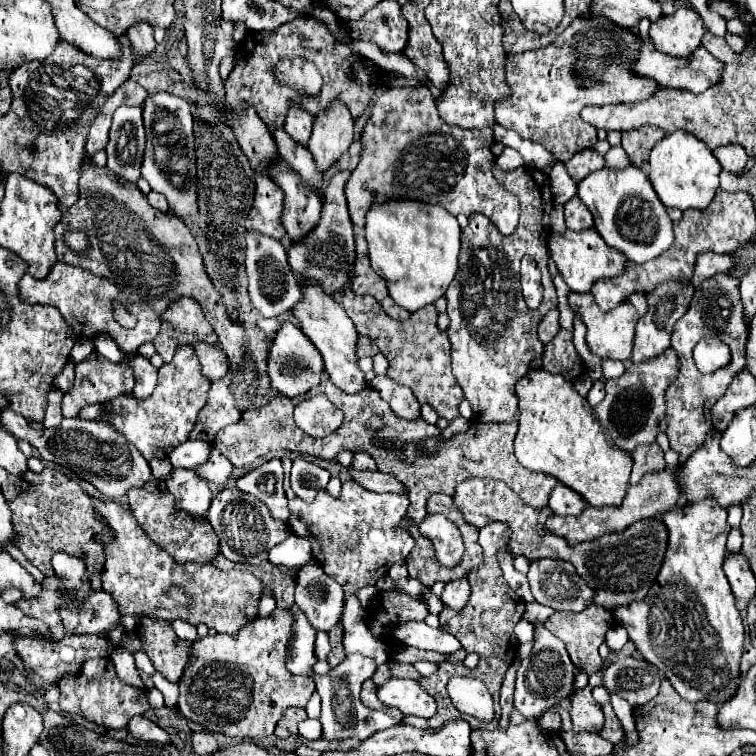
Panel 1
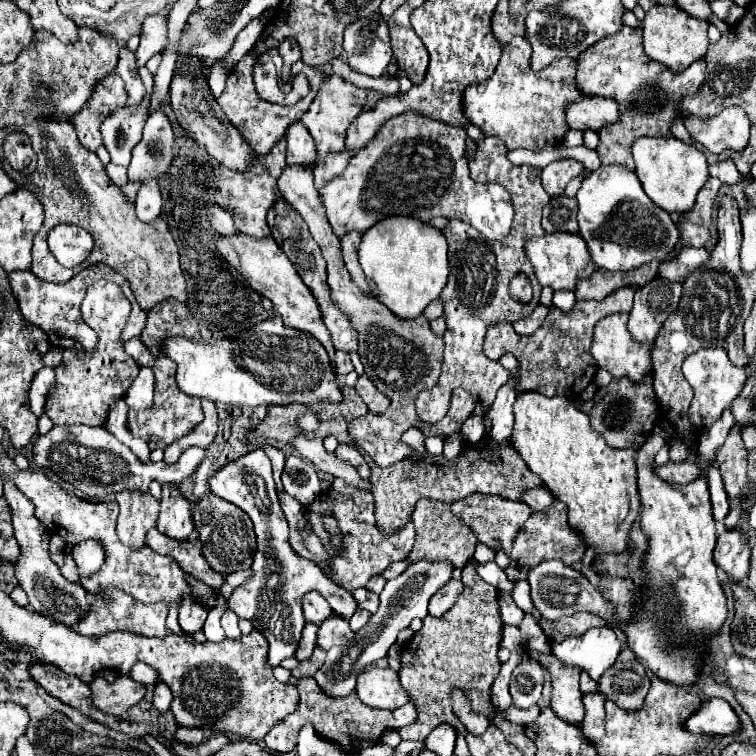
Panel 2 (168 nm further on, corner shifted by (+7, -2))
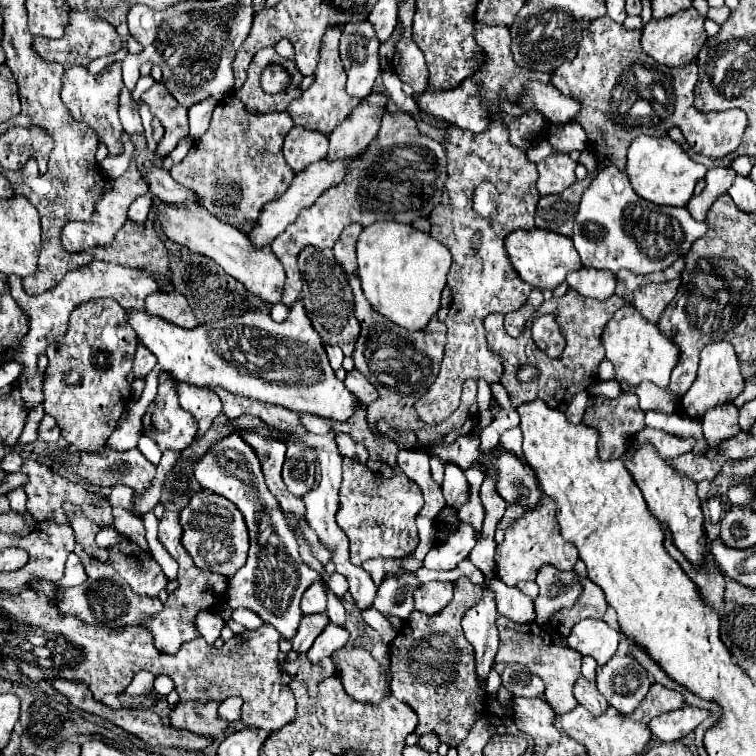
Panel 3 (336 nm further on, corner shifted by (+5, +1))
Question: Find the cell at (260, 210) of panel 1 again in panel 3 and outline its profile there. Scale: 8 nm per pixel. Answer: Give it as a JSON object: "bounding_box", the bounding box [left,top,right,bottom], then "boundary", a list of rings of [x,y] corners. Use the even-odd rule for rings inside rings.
{"bounding_box":[170,95,294,233],"boundary":[[[228,95],[226,99],[222,99],[222,103],[216,105],[208,131],[192,145],[188,155],[170,169],[170,175],[178,185],[196,193],[198,203],[206,207],[212,215],[216,215],[220,221],[230,223],[244,233],[250,233],[262,207],[268,201],[280,197],[288,189],[290,181],[294,179],[294,171],[286,167],[282,155],[282,139],[286,137],[286,131],[290,131],[292,125],[294,123],[288,113],[262,113],[262,115],[250,113],[240,99]]]}

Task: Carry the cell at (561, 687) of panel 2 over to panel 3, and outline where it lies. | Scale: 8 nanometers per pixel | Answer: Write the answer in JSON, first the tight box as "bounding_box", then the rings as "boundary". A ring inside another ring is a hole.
{"bounding_box":[496,615,580,713],"boundary":[[[498,615],[498,635],[500,635],[500,649],[496,653],[496,663],[524,663],[534,675],[540,675],[540,679],[546,683],[544,699],[554,709],[554,713],[566,713],[578,705],[578,701],[572,695],[572,685],[580,677],[580,659],[578,651],[564,649],[554,645],[548,631],[544,631],[536,623],[520,625],[504,615]]]}

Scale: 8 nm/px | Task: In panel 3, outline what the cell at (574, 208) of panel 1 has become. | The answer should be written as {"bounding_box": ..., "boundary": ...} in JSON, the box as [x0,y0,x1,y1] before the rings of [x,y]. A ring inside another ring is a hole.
{"bounding_box":[534,181,584,237],"boundary":[[[576,181],[572,187],[568,187],[558,195],[540,197],[536,207],[536,217],[534,217],[536,227],[570,237],[582,191],[584,189],[580,181]]]}

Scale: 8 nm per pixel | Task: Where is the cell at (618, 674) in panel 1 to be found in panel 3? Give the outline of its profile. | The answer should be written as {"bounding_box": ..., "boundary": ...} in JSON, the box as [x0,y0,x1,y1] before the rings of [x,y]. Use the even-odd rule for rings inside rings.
{"bounding_box":[596,655,650,715],"boundary":[[[614,655],[596,671],[598,691],[606,697],[608,705],[618,709],[622,715],[630,715],[648,693],[650,679],[646,669],[630,655]]]}

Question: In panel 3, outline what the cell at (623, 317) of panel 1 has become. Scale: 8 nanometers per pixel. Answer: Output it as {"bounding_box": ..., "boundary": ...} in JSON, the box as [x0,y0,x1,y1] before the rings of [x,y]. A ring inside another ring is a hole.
{"bounding_box":[602,305,680,389],"boundary":[[[624,305],[606,325],[602,335],[602,345],[606,349],[606,359],[616,367],[616,381],[628,381],[630,387],[636,387],[640,381],[652,381],[654,385],[668,389],[670,373],[678,363],[680,349],[666,339],[658,327],[646,321],[634,305]]]}

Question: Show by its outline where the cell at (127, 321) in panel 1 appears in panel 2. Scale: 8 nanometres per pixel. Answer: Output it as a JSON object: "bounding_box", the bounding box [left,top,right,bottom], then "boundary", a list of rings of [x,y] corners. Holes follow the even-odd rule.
{"bounding_box":[44,280,140,426],"boundary":[[[98,280],[88,288],[82,302],[82,318],[98,334],[98,344],[94,350],[84,350],[82,346],[66,350],[62,364],[56,366],[56,388],[48,394],[44,410],[54,424],[102,426],[112,402],[128,392],[140,370],[120,344],[120,334],[127,325],[130,312],[130,302],[116,284]]]}

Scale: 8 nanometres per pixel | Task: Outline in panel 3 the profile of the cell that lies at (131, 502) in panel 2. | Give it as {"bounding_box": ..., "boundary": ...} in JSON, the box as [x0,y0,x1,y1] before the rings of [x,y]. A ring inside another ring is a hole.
{"bounding_box":[108,485,134,511],"boundary":[[[116,485],[116,487],[112,487],[112,491],[110,491],[110,495],[108,495],[108,501],[110,501],[112,505],[120,505],[120,507],[124,507],[124,509],[130,511],[130,507],[132,507],[132,497],[134,497],[134,491],[132,491],[130,487]]]}

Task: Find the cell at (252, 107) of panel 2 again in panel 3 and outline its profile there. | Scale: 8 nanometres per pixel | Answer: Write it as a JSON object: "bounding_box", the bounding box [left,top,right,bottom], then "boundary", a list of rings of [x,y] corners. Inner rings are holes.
{"bounding_box":[234,63,300,113],"boundary":[[[254,63],[248,69],[248,79],[242,85],[240,91],[236,91],[234,95],[238,95],[238,99],[242,99],[242,103],[246,103],[246,107],[250,107],[250,111],[258,111],[258,113],[270,113],[270,111],[284,111],[288,107],[288,103],[292,99],[298,97],[300,89],[292,87],[292,93],[278,93],[276,97],[268,97],[262,87],[260,87],[260,73],[264,67],[256,67]]]}

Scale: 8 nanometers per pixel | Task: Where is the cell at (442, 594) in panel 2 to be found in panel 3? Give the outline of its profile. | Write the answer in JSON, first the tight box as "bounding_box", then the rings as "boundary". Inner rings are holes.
{"bounding_box":[414,583,452,615],"boundary":[[[426,583],[414,591],[414,609],[426,615],[440,613],[452,599],[452,583]]]}

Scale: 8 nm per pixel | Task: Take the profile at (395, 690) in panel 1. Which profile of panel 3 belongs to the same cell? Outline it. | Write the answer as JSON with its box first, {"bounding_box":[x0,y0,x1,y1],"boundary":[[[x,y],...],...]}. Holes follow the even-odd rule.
{"bounding_box":[334,647,386,703],"boundary":[[[342,647],[334,651],[334,665],[340,669],[344,691],[362,703],[378,703],[386,693],[386,677],[380,663],[364,647]]]}

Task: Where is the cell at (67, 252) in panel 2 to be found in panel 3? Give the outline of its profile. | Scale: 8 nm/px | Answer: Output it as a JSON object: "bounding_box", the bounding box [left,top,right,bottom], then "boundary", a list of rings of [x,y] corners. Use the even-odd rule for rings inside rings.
{"bounding_box":[62,135,148,253],"boundary":[[[134,135],[132,141],[136,143],[136,151],[134,151],[134,157],[130,161],[130,167],[124,175],[120,175],[118,179],[106,179],[102,188],[102,198],[96,203],[94,207],[94,215],[90,221],[82,221],[82,223],[68,223],[64,229],[62,229],[62,247],[70,253],[80,253],[80,251],[86,251],[90,247],[100,247],[100,245],[108,245],[114,241],[114,235],[116,231],[126,223],[126,211],[130,207],[130,203],[140,197],[140,195],[146,195],[148,193],[148,187],[146,187],[146,181],[142,179],[142,171],[136,167],[136,157],[146,149],[146,137],[144,135]]]}

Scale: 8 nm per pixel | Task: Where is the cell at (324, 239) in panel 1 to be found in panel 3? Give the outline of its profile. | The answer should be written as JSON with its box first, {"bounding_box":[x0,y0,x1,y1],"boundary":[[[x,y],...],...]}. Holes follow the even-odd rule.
{"bounding_box":[328,93,388,159],"boundary":[[[370,93],[362,99],[362,103],[332,131],[328,159],[346,159],[364,153],[378,135],[386,101],[388,97],[384,93]]]}

